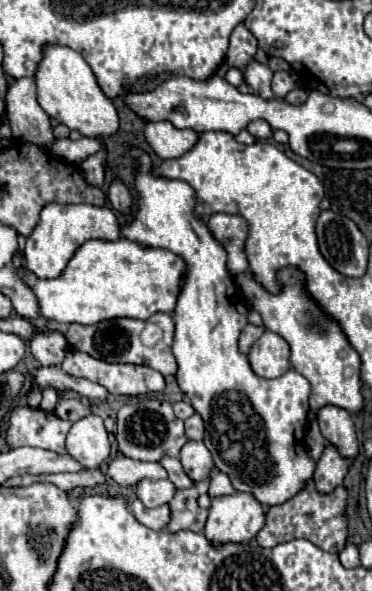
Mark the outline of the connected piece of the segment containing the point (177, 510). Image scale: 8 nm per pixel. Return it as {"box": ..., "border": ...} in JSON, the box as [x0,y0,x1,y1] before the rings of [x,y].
{"box":[166,476,211,532],"border":[[[211,476],[198,482],[192,488],[176,490],[174,498],[170,500],[170,522],[166,526],[166,532],[178,532],[178,530],[190,530],[190,532],[202,532],[208,510],[198,506],[198,496],[207,493]]]}

